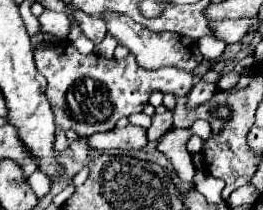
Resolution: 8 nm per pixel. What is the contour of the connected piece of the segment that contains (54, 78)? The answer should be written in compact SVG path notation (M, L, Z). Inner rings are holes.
M64 41L60 49L38 49L34 51L36 67L46 77L46 97L54 111L56 127L62 131L76 131L78 137L88 139L94 133L114 129L120 117L140 113L152 91L186 95L194 81L192 73L176 67L164 67L156 71L144 71L132 55L126 59L106 59L100 55L82 55L72 43Z

